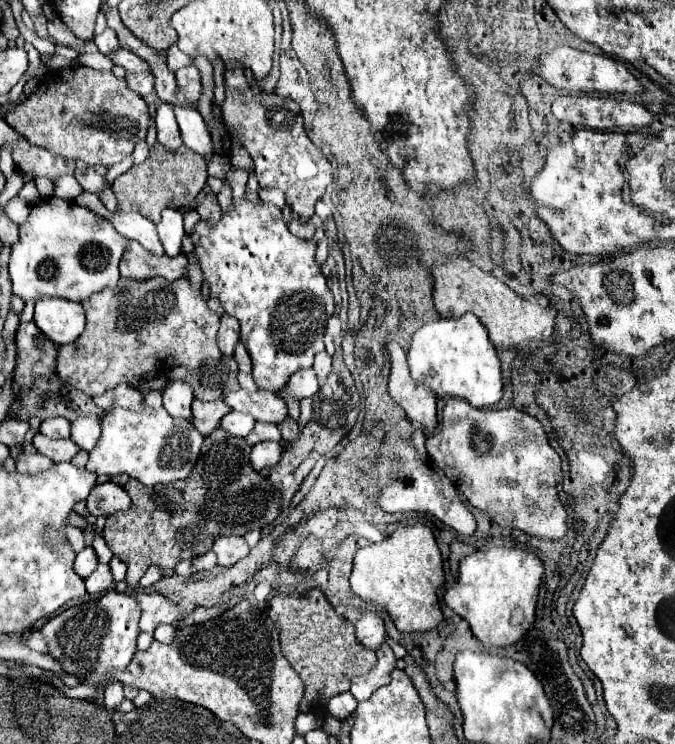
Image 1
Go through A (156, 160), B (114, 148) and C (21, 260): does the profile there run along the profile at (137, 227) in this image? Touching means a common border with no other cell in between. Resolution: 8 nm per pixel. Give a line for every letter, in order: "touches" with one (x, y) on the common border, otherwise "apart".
A: touches (138, 213)
B: apart
C: touches (118, 231)

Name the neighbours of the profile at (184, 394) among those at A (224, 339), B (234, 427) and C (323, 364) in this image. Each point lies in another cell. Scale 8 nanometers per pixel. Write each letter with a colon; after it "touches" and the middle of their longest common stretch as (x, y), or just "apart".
A: apart
B: apart
C: apart

